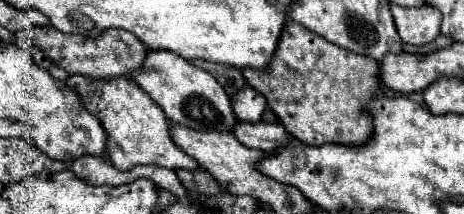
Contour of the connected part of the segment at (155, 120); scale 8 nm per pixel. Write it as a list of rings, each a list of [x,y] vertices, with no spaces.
[[[74,75],[68,77],[66,87],[74,89],[80,95],[86,111],[102,121],[104,129],[108,131],[108,155],[112,155],[112,163],[114,167],[120,167],[120,171],[130,171],[130,167],[138,165],[196,171],[198,165],[194,159],[172,141],[170,121],[164,111],[138,85],[132,83],[132,79],[112,79],[100,83],[82,75]]]

